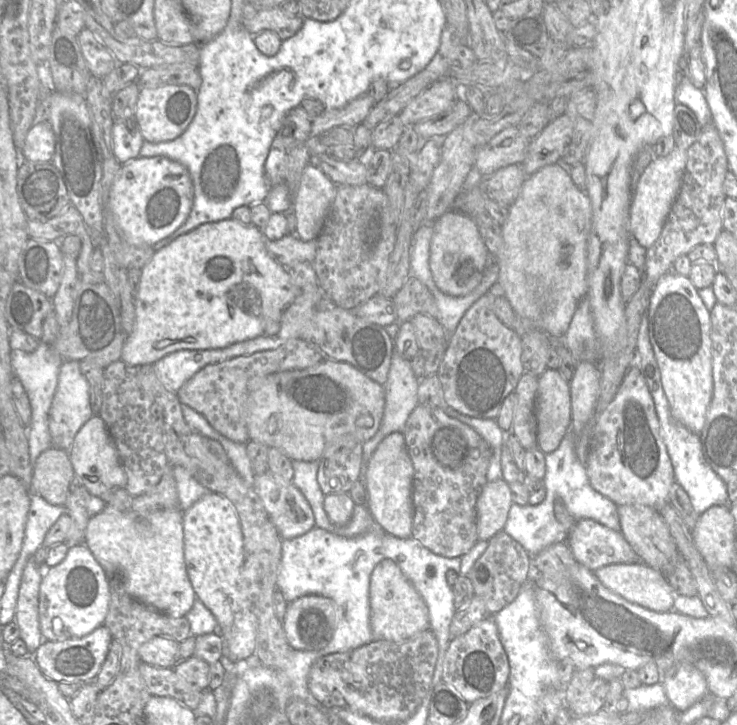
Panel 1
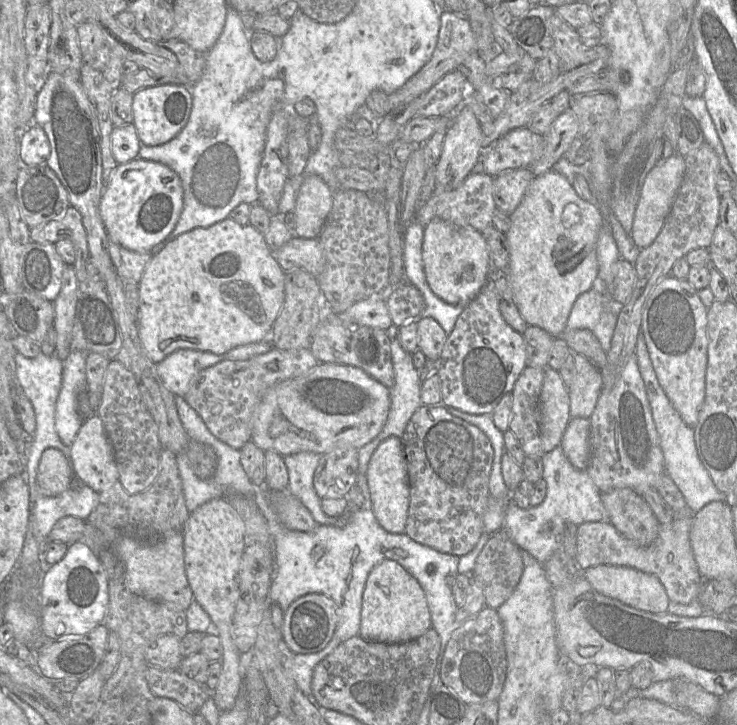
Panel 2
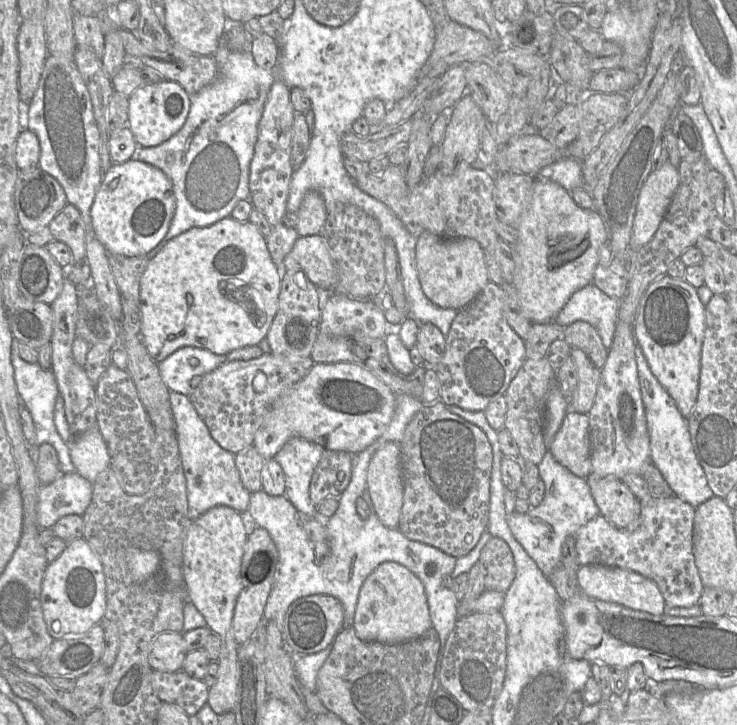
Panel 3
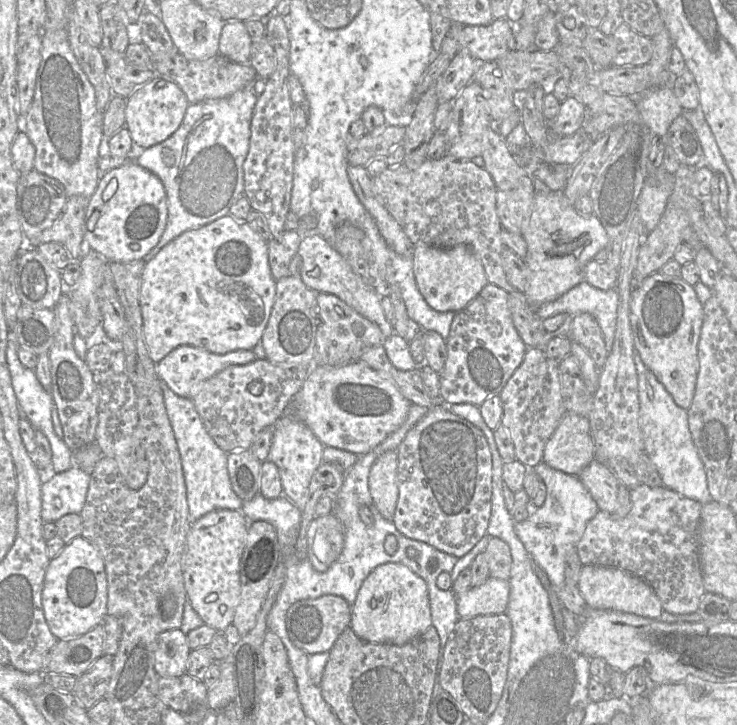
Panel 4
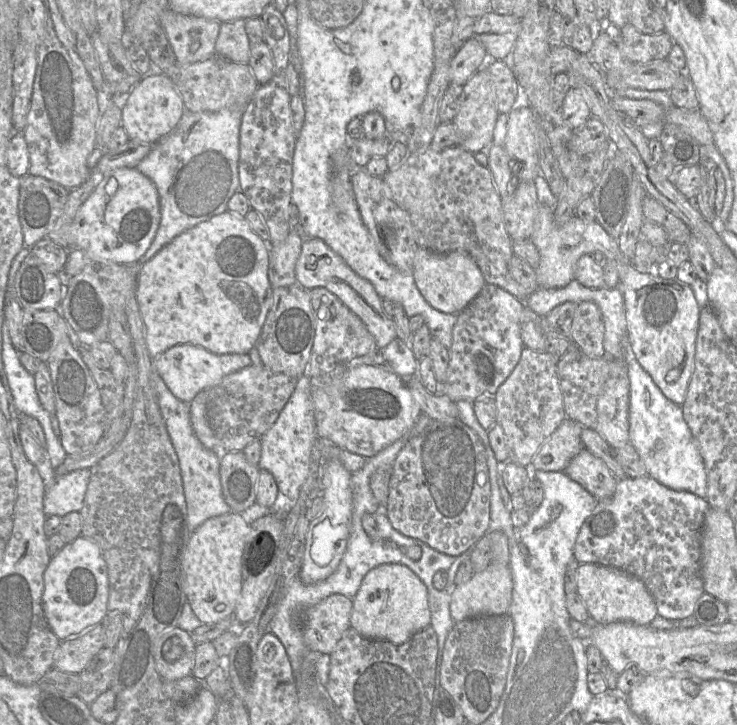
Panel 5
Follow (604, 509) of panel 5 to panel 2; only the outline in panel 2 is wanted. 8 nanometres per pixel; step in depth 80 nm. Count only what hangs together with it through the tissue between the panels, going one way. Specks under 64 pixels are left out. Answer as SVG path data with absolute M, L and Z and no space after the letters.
M691 509L675 512L671 522L660 524L659 534L649 546L640 546L625 538L611 522L582 523L577 530L576 562L583 571L597 565L613 565L653 574L663 584L670 601L689 604L698 599L704 580L695 561L690 539L694 515Z

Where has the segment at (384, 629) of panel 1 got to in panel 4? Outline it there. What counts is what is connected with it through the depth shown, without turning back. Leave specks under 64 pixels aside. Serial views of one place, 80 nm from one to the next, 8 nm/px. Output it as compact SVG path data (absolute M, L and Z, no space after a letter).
M401 563L376 567L363 581L352 605L350 627L362 640L371 643L404 645L432 625L425 580Z

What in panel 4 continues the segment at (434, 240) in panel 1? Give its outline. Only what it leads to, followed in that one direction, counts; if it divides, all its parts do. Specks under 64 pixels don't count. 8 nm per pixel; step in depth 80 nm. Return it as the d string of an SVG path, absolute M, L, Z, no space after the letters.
M414 244L412 258L417 287L426 303L438 312L457 313L463 310L489 283L481 261L465 245L438 248Z

